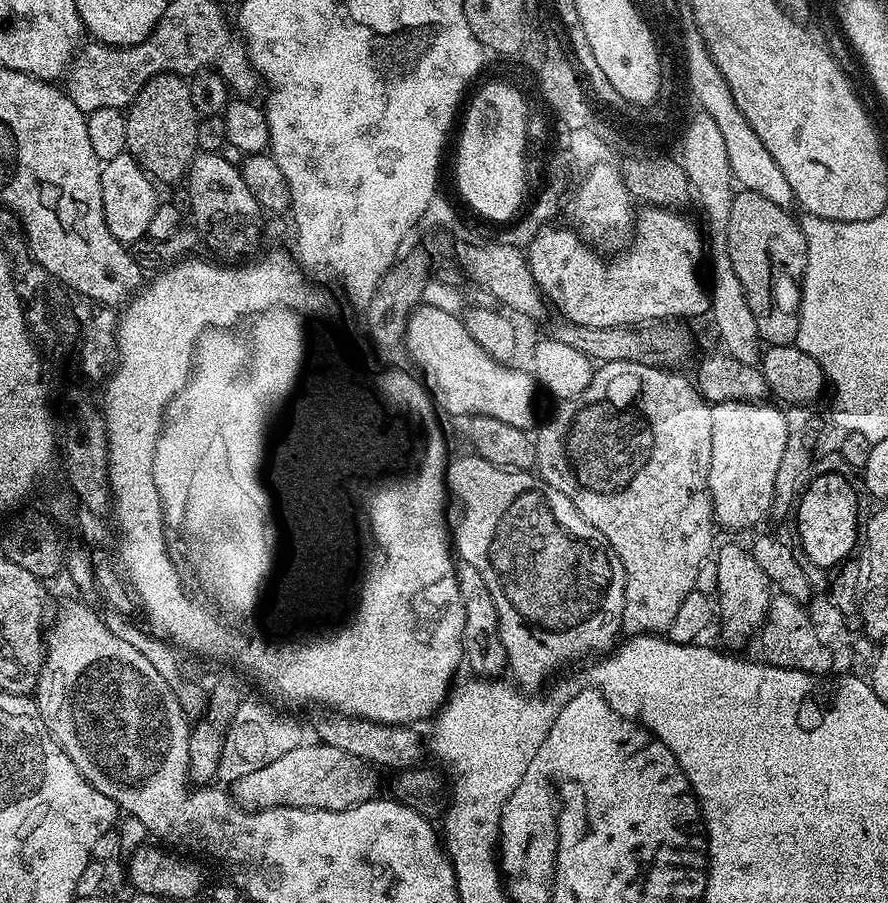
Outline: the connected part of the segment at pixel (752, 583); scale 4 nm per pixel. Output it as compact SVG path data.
M728 544L716 556L716 594L718 603L718 624L720 620L720 636L729 644L732 650L740 650L744 643L755 637L752 628L764 615L764 606L767 603L767 595L774 592L773 585L769 584L762 566L752 557L747 547L739 548L736 544Z

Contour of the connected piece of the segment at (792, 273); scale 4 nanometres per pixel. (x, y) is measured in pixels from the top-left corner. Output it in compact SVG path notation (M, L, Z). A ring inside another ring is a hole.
M737 191L733 195L733 206L730 210L729 224L729 256L733 262L734 273L742 284L746 302L754 314L758 326L758 334L765 345L795 344L798 334L801 302L801 280L807 264L806 238L800 229L797 217L782 206L774 206L762 194Z

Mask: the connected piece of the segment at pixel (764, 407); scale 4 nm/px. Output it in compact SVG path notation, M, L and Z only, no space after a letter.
M722 402L712 404L710 423L714 425L710 434L710 494L712 495L712 514L717 525L740 532L752 528L765 515L772 511L774 480L778 478L778 465L782 454L786 454L786 418L775 403Z

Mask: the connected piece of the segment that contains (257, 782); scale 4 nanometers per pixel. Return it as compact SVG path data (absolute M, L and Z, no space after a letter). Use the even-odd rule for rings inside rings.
M315 742L290 750L270 765L238 778L230 784L230 795L247 812L261 812L264 808L346 810L377 799L376 773L377 769L362 757Z

